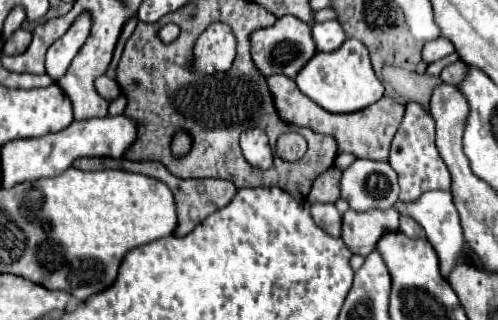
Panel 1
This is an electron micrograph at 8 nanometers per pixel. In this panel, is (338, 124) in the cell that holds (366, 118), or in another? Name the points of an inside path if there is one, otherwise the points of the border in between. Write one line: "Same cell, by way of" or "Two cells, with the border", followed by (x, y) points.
Same cell, by way of (352, 127)

